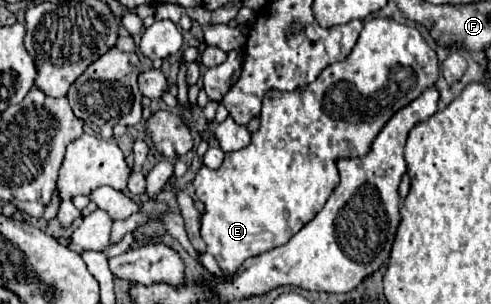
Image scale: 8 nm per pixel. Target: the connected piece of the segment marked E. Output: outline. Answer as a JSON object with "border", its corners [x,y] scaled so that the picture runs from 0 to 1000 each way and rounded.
{"border":[[[762,59],[741,72],[741,92],[705,197],[664,217],[635,276],[595,303],[546,296],[534,329],[530,421],[513,441],[509,474],[493,493],[460,507],[452,546],[436,566],[411,546],[395,592],[399,645],[415,664],[407,730],[420,829],[436,842],[452,888],[481,895],[501,849],[530,842],[582,803],[591,776],[599,776],[656,691],[668,645],[688,612],[692,579],[684,533],[692,520],[749,507],[762,454],[786,401],[811,362],[847,329],[868,289],[884,283],[892,243],[896,217],[888,171],[868,145],[847,92],[831,92],[794,59]]]}

